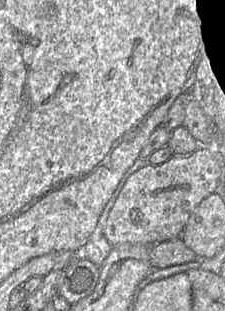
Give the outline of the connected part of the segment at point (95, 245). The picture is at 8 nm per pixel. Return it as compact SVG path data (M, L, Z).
M137 159L133 166L125 173L125 175L120 180L115 192L104 207L99 217L98 223L89 239L84 246L75 252L77 253L77 258L88 259L95 265L101 267L104 260L113 249L113 245L106 239L104 235L108 214L129 177L138 169L148 164L150 164L148 159Z

